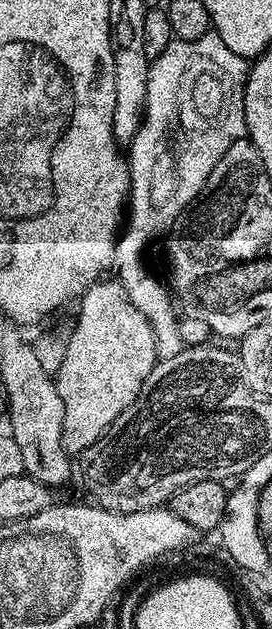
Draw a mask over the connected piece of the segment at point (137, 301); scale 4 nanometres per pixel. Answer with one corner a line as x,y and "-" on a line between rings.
215,33
199,37
199,41
174,39
149,65
145,114
139,133
127,147
130,185
127,203
131,210
127,226
114,247
113,269
131,303
152,325
158,360
175,357
185,344
179,337
174,298
166,284
147,277
143,255
149,238
164,236
199,189
203,189
207,177
211,177
211,169
219,165
219,157
235,141
246,138
246,74
246,60
231,53

